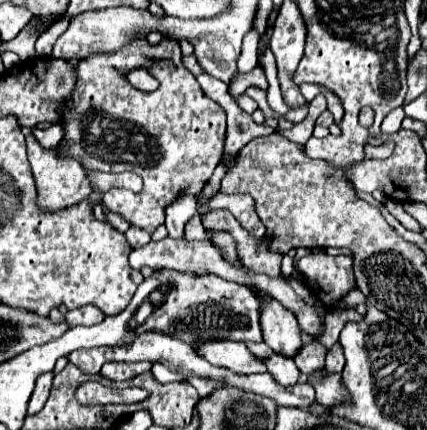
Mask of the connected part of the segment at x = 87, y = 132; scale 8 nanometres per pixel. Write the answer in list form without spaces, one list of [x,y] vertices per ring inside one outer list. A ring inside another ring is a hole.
[[[139,38],[125,44],[115,54],[97,54],[79,64],[77,86],[63,106],[63,126],[65,136],[61,144],[65,152],[77,158],[85,168],[103,172],[141,172],[141,194],[124,188],[112,188],[105,193],[102,201],[109,210],[120,214],[131,226],[139,226],[153,234],[155,228],[163,224],[165,208],[169,202],[173,202],[173,198],[177,198],[177,194],[189,194],[195,198],[209,182],[223,154],[225,110],[201,90],[195,76],[181,64],[181,50],[175,40],[163,38],[157,46],[151,46],[145,38]],[[135,68],[147,68],[161,82],[161,86],[155,92],[141,92],[131,88],[131,84],[125,82],[121,74]]]

